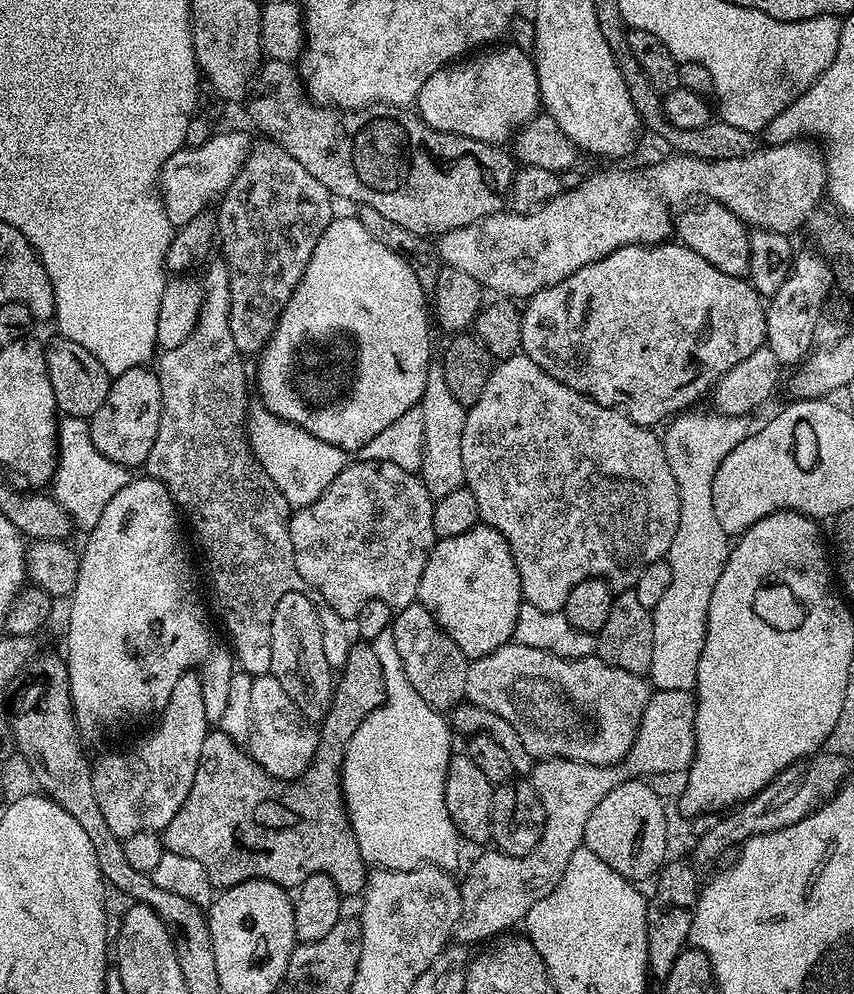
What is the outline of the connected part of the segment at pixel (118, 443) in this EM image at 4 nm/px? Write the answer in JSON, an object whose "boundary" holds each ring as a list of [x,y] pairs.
{"boundary":[[[143,366],[126,370],[109,383],[106,402],[90,418],[92,441],[100,453],[129,470],[147,465],[150,446],[158,438],[160,415],[164,409],[159,375]]]}

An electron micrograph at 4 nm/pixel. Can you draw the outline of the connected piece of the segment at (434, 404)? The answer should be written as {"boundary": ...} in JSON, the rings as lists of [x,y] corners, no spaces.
{"boundary":[[[440,362],[431,365],[424,397],[420,399],[419,408],[424,415],[424,461],[428,463],[428,480],[425,486],[434,498],[450,494],[464,484],[464,467],[462,466],[462,430],[460,414],[466,410],[458,404],[448,404],[450,388],[443,378],[443,366]]]}

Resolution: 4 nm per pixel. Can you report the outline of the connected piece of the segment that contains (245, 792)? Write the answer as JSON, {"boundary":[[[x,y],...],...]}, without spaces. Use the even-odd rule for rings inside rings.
{"boundary":[[[223,730],[209,731],[202,748],[204,752],[199,775],[194,786],[190,786],[190,794],[178,814],[174,814],[168,827],[163,829],[163,847],[174,854],[202,862],[210,882],[220,890],[247,880],[269,880],[285,890],[299,888],[306,878],[310,878],[308,868],[316,868],[316,864],[312,864],[312,840],[320,836],[320,840],[328,844],[328,828],[340,828],[340,824],[284,824],[284,820],[280,820],[280,824],[268,824],[270,774],[266,774],[266,770],[262,770],[262,766],[245,749],[243,752],[240,749],[243,747]]]}

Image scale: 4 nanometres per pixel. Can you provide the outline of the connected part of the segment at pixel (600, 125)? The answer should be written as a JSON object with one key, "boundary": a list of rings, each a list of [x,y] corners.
{"boundary":[[[534,12],[534,23],[534,59],[538,86],[541,99],[549,108],[558,132],[584,154],[590,152],[594,156],[609,156],[612,160],[630,155],[636,148],[636,139],[642,133],[642,125],[634,110],[634,102],[630,102],[630,90],[626,90],[626,82],[622,82],[622,70],[618,70],[618,62],[614,62],[614,54],[610,54],[606,38],[602,38],[602,30],[592,28],[592,34],[588,34],[584,22],[572,22],[570,14],[566,20],[560,12],[550,18],[542,12]]]}

